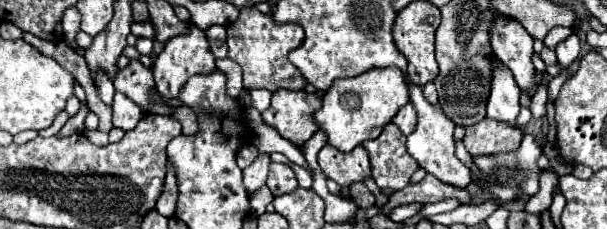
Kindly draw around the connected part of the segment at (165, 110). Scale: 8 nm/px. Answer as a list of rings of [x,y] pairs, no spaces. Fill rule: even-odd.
[[[132,61],[126,69],[120,69],[114,79],[114,87],[116,87],[116,91],[120,91],[128,99],[132,99],[136,105],[140,105],[142,111],[146,111],[146,113],[158,113],[158,115],[174,113],[172,105],[152,99],[152,93],[156,91],[152,69],[144,67],[140,61]]]

